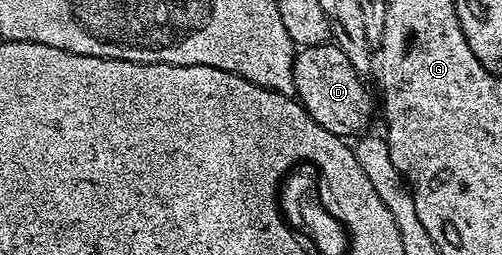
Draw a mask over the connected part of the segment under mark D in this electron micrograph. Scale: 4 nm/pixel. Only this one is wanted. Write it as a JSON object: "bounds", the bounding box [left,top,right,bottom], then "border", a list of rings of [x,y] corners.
{"bounds":[293,41,377,137],"border":[[[328,41],[316,47],[301,47],[295,52],[293,61],[293,95],[300,105],[313,117],[321,129],[329,129],[329,133],[344,137],[359,137],[371,123],[371,114],[376,114],[377,103],[371,100],[367,87],[363,84],[364,76],[353,65],[349,65],[349,57],[341,53],[339,46]]]}

